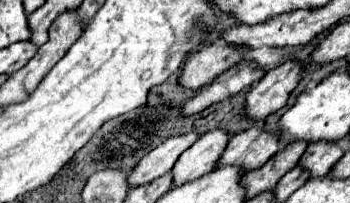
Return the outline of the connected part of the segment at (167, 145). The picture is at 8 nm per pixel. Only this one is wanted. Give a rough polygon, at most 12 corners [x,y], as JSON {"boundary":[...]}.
{"boundary":[[199,135],[169,137],[137,163],[131,187],[171,171]]}

